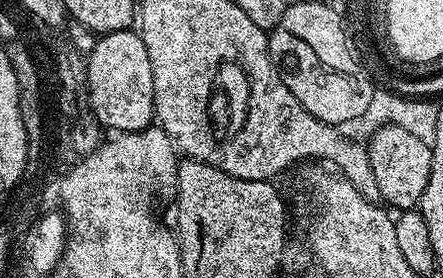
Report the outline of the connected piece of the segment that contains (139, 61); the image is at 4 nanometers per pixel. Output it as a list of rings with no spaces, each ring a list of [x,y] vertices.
[[[136,30],[113,31],[110,35],[100,36],[95,45],[95,49],[87,56],[86,71],[90,95],[90,109],[96,109],[97,115],[101,115],[101,119],[105,119],[105,123],[110,123],[113,127],[122,127],[124,131],[127,132],[141,131],[154,122],[153,102],[155,101],[155,81],[151,77],[151,57],[147,57],[147,45],[143,45],[140,34],[138,34]]]

